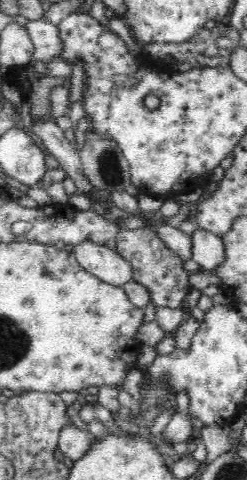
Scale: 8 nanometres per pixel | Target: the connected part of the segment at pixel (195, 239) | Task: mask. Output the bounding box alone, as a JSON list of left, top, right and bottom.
[186,225,222,270]

